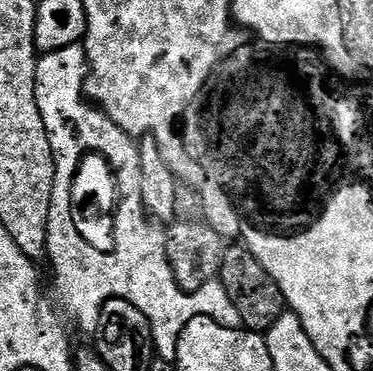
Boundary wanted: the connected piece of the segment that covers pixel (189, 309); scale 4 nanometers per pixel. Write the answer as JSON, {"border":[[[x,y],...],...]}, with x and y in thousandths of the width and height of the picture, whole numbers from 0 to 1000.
{"border":[[[220,116],[174,124],[174,135],[113,143],[113,148],[102,154],[94,178],[94,261],[99,264],[99,286],[102,294],[110,296],[110,318],[121,329],[121,350],[131,361],[137,399],[147,410],[147,499],[142,501],[142,523],[137,526],[131,609],[126,612],[126,674],[121,690],[129,704],[137,698],[137,733],[147,741],[147,771],[158,782],[158,798],[169,806],[172,825],[201,849],[204,868],[233,892],[233,900],[244,900],[252,898],[255,884],[265,873],[265,849],[287,809],[357,814],[357,825],[367,825],[367,836],[378,836],[378,846],[389,846],[389,857],[405,873],[405,898],[410,900],[418,951],[464,949],[475,954],[475,922],[485,911],[485,889],[496,889],[496,879],[504,868],[531,852],[558,852],[617,884],[643,881],[646,846],[635,846],[635,836],[625,825],[625,814],[614,803],[603,771],[590,765],[584,752],[563,755],[539,782],[499,787],[496,782],[485,782],[475,749],[464,749],[456,741],[442,749],[442,660],[448,655],[448,628],[418,596],[389,580],[383,536],[378,534],[378,426],[373,423],[373,391],[365,369],[349,367],[335,350],[324,350],[324,340],[314,340],[314,329],[303,329],[276,305],[271,291],[257,291],[252,280],[236,272],[228,256],[228,229],[233,224],[231,191],[233,132]]]}

